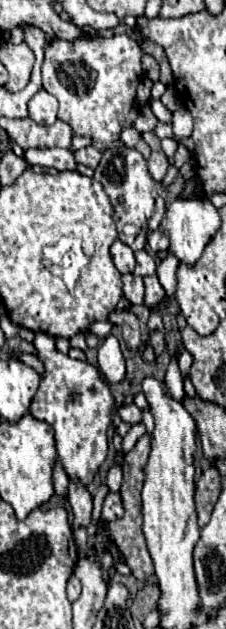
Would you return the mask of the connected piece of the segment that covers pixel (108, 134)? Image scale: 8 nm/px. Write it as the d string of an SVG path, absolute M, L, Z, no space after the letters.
M127 34L111 36L111 38L81 38L77 42L65 40L51 40L45 50L43 62L43 88L59 100L59 118L73 128L75 136L89 136L93 146L99 150L119 146L119 132L131 126L137 118L137 104L135 104L135 88L141 80L141 48L139 44L129 38Z

